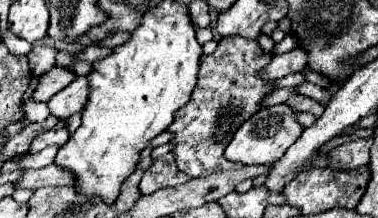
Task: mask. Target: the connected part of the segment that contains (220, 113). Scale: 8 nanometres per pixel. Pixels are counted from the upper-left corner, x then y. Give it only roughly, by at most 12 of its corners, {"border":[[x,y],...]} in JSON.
{"border":[[227,36],[201,56],[175,114],[177,168],[203,178],[273,86],[255,40]]}

